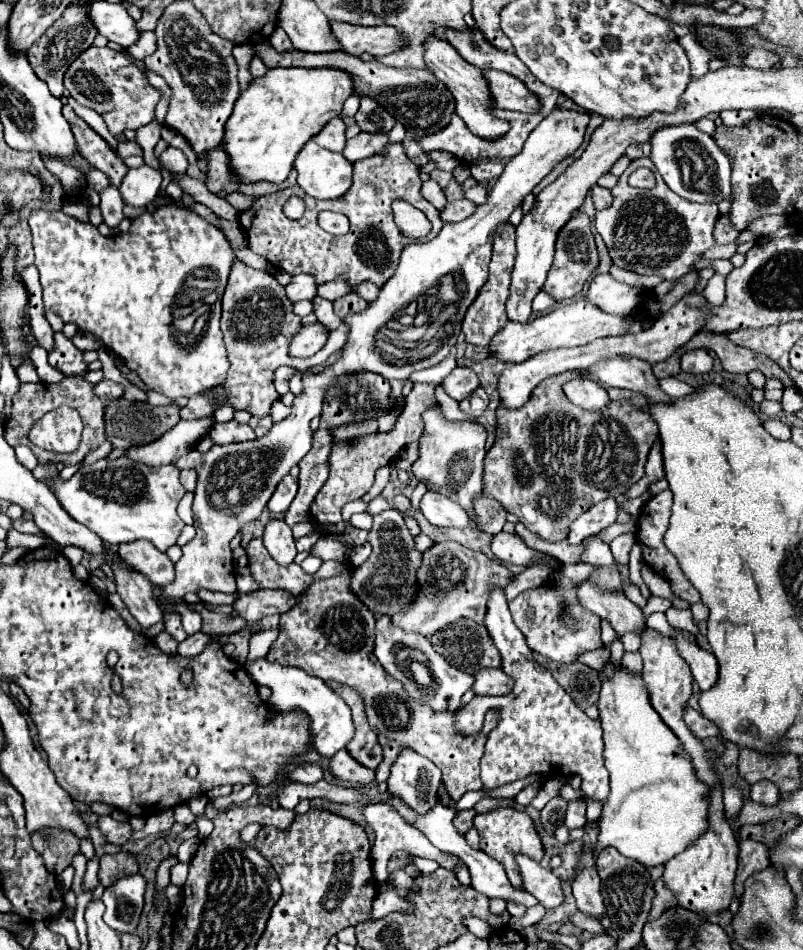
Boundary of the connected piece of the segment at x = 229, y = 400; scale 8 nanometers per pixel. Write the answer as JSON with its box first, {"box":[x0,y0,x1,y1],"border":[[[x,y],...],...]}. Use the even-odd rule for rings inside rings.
{"box":[206,260,308,416],"border":[[[234,260],[230,280],[222,298],[222,320],[220,330],[224,334],[224,344],[230,358],[230,370],[226,382],[214,388],[208,388],[206,394],[212,394],[216,408],[232,406],[236,410],[248,410],[252,416],[270,414],[270,406],[278,400],[274,390],[274,372],[280,366],[296,366],[300,370],[308,368],[308,360],[290,356],[288,346],[290,338],[302,328],[300,318],[292,310],[292,302],[286,296],[286,290],[270,272],[254,270],[240,260]],[[218,392],[226,392],[226,398],[220,398]]]}

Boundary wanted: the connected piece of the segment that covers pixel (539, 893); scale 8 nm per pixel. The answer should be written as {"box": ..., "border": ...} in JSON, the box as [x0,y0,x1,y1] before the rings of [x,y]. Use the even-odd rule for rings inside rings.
{"box":[516,854,564,908],"border":[[[516,854],[516,864],[520,868],[520,876],[524,882],[524,888],[544,906],[544,908],[556,908],[564,902],[564,894],[560,888],[560,880],[552,870],[542,868],[536,860]]]}

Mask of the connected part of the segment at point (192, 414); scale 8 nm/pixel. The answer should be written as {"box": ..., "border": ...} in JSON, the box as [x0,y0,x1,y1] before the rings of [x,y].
{"box":[180,394,214,420],"border":[[[198,394],[198,396],[192,396],[188,400],[188,404],[180,410],[180,418],[190,420],[190,418],[200,418],[200,416],[210,416],[212,412],[214,412],[214,408],[212,408],[212,404],[208,404],[208,396]]]}

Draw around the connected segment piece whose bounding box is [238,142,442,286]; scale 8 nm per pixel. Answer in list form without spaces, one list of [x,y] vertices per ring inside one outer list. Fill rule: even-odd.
[[[392,142],[386,146],[386,154],[376,154],[372,158],[354,162],[354,182],[344,196],[334,200],[316,200],[308,196],[300,186],[292,186],[274,194],[258,196],[250,208],[238,214],[238,222],[248,234],[248,248],[254,254],[264,256],[272,266],[284,272],[314,274],[318,284],[334,280],[336,276],[344,276],[352,286],[364,280],[380,286],[396,270],[400,248],[404,248],[404,244],[414,242],[412,238],[406,238],[398,230],[398,226],[394,226],[392,202],[396,198],[404,198],[428,216],[428,220],[432,222],[432,232],[424,240],[438,236],[442,228],[440,212],[420,194],[420,188],[422,180],[418,166],[406,156],[402,142]],[[290,196],[298,196],[306,204],[306,212],[298,220],[288,218],[282,210]],[[320,210],[334,210],[346,214],[350,220],[348,234],[334,236],[322,232],[322,228],[316,222]]]

